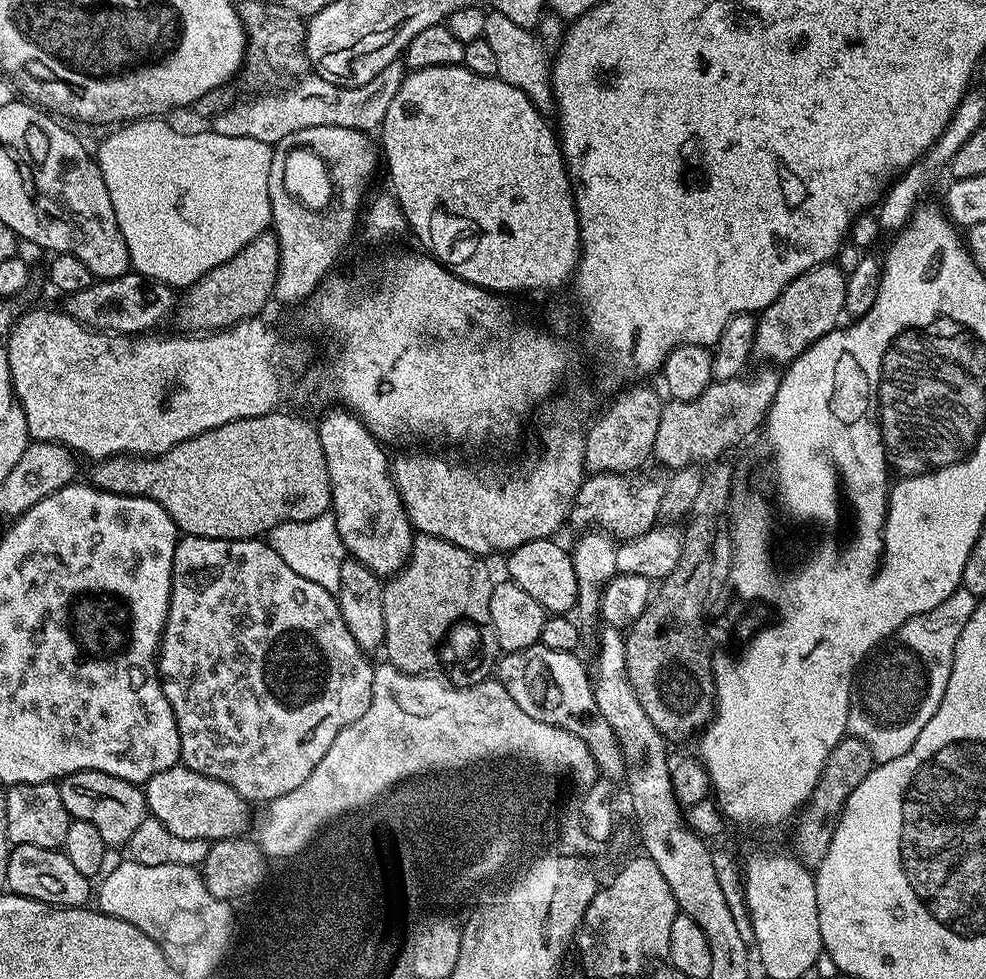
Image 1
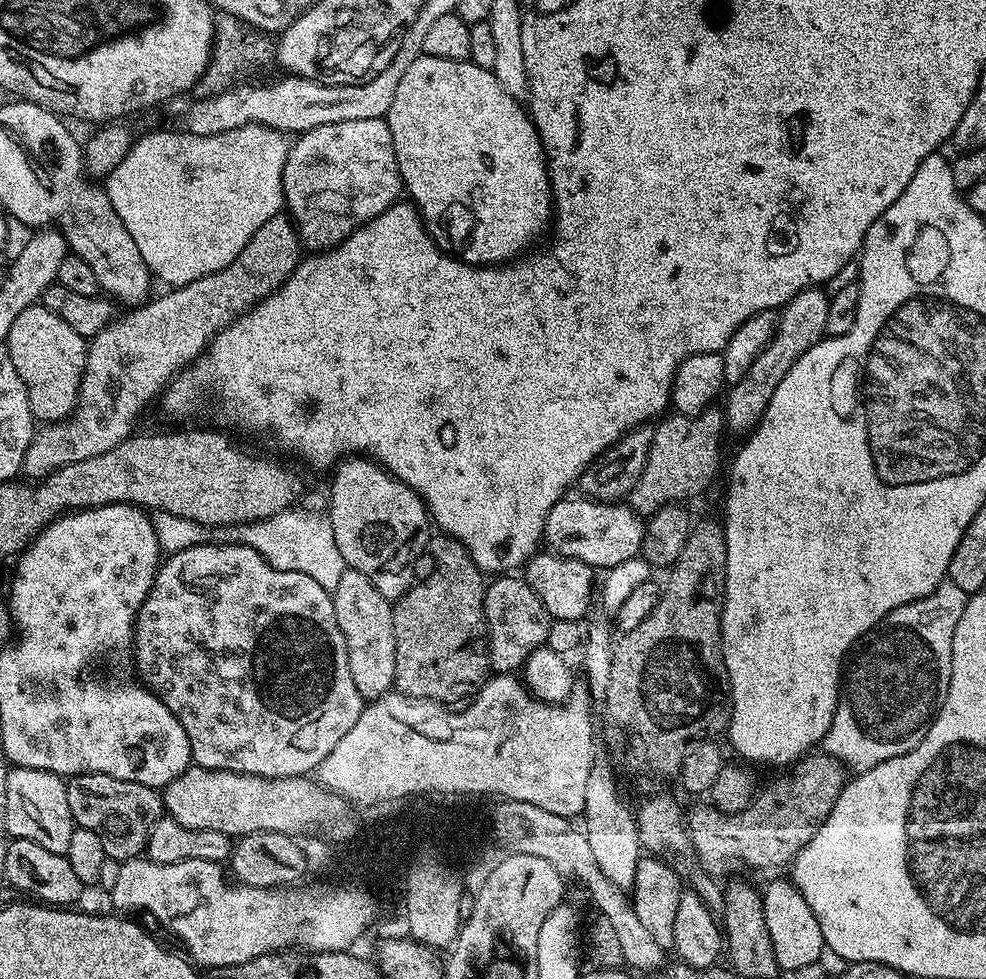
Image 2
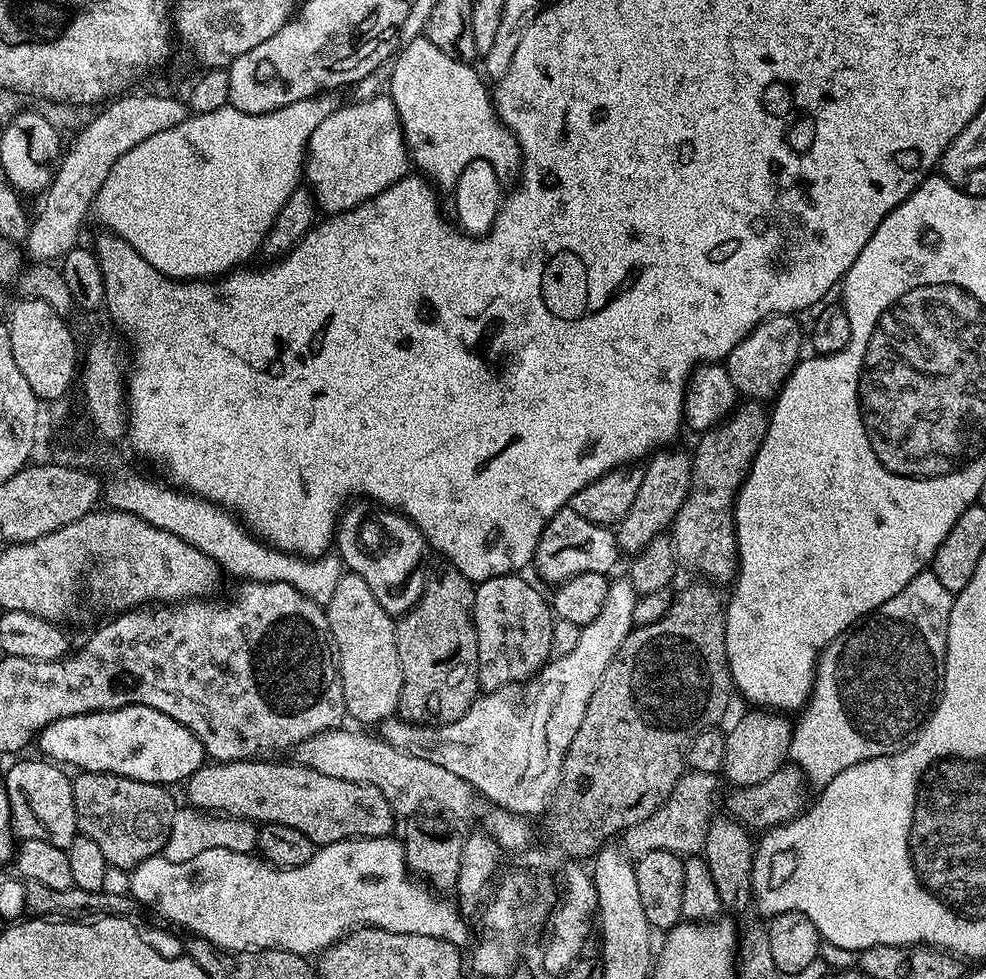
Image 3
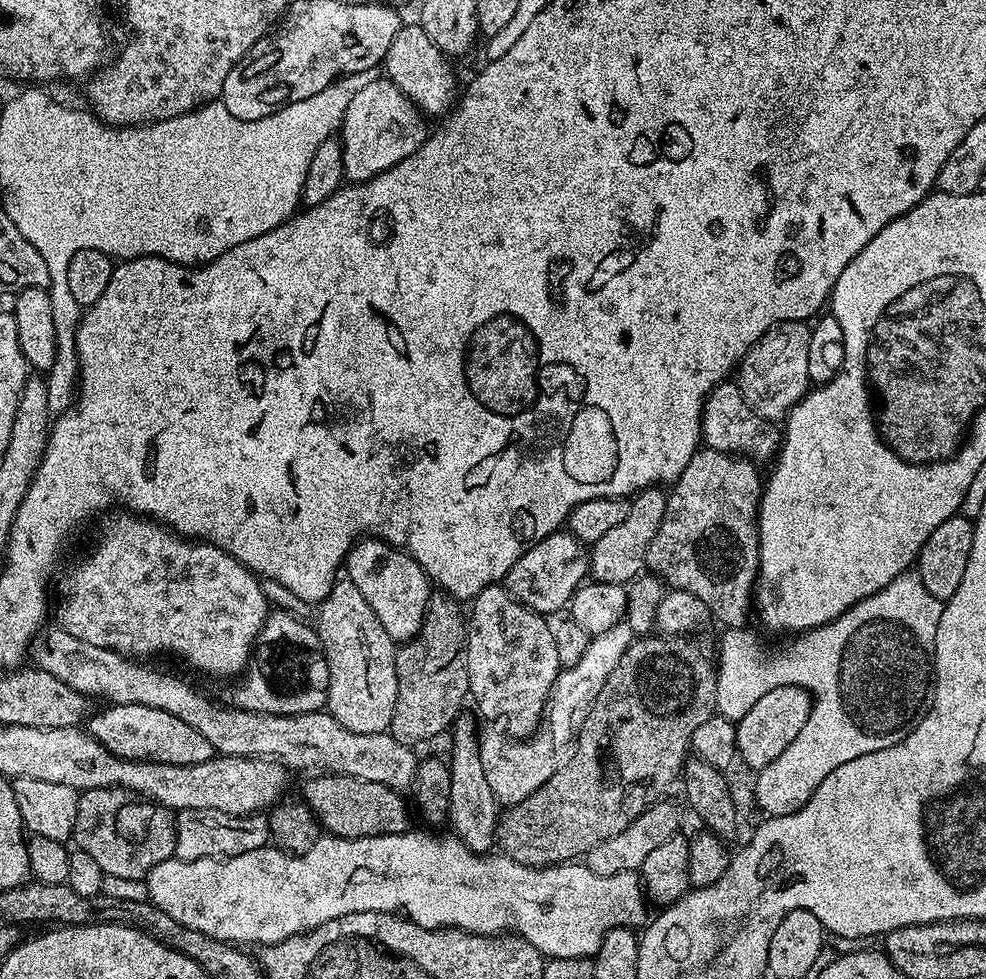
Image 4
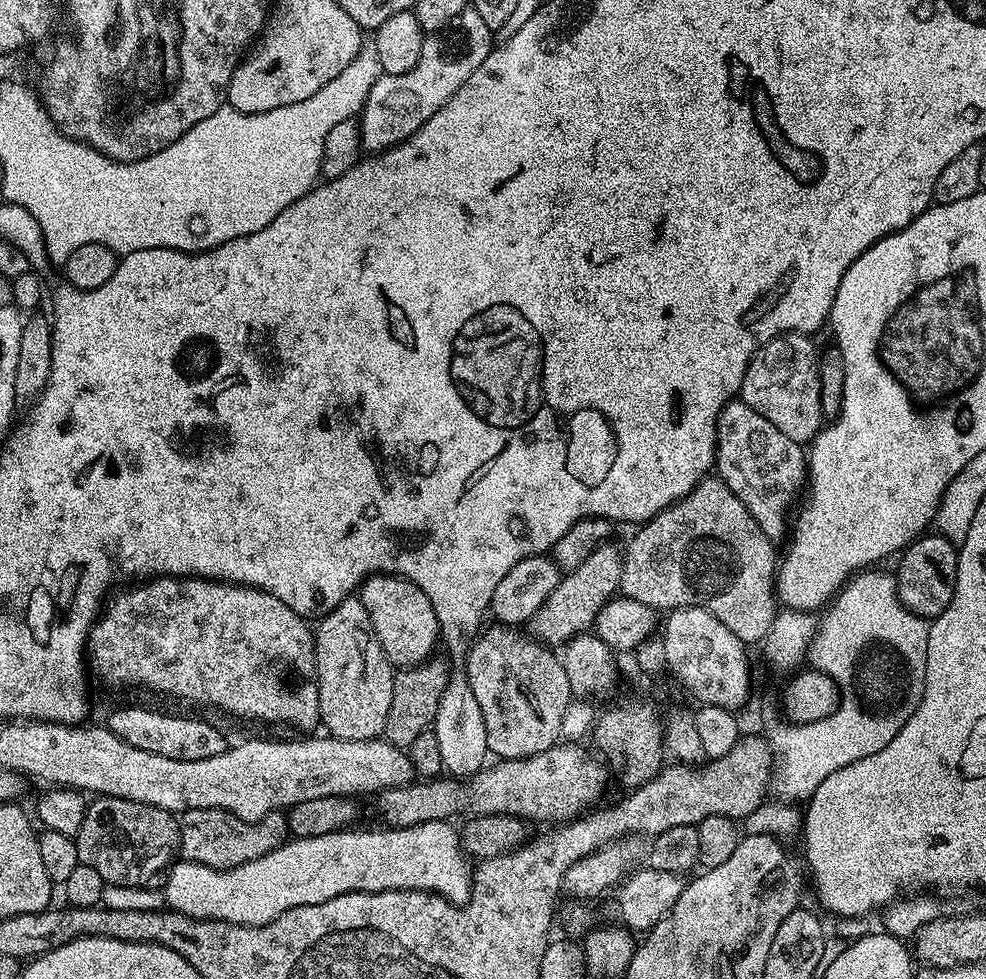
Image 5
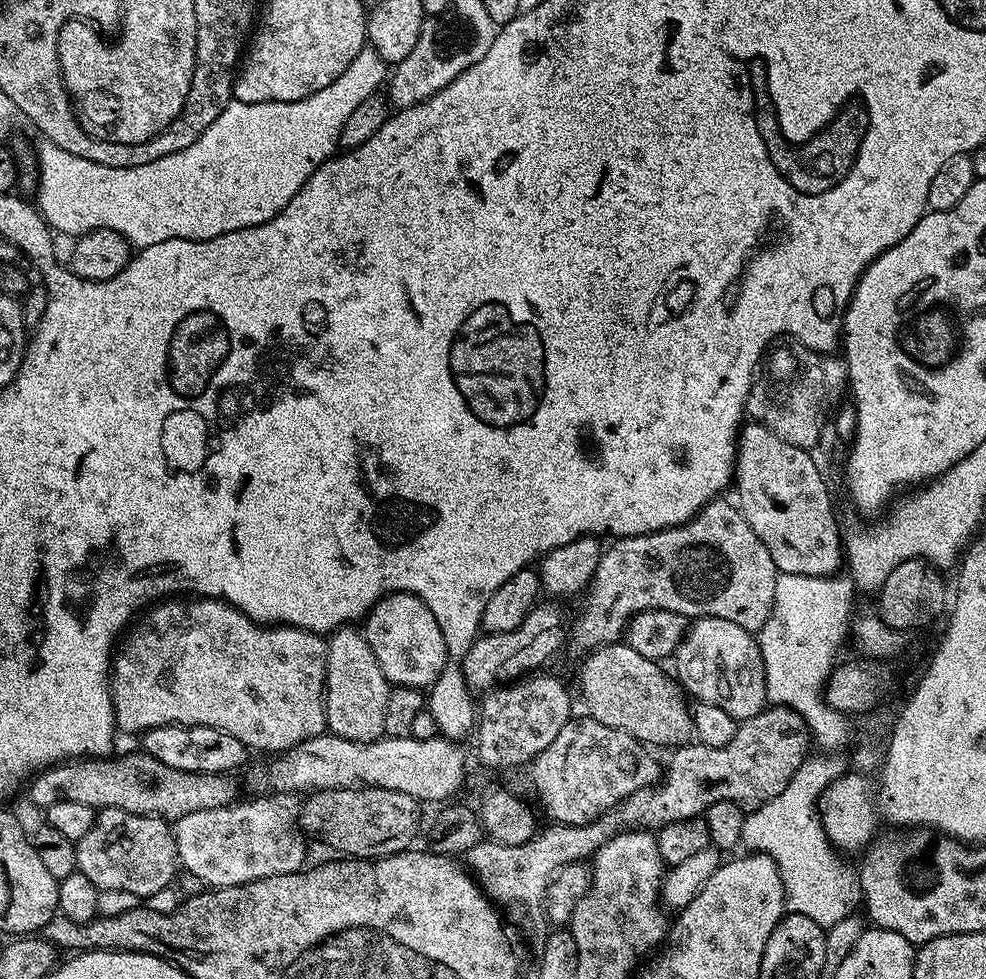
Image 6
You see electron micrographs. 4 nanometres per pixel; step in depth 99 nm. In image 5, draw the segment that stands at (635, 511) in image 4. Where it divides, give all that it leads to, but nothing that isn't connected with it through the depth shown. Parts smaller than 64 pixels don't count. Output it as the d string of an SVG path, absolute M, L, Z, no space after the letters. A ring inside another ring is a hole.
M605 542L593 550L582 566L561 575L558 586L554 586L546 602L542 602L526 625L532 639L545 646L563 646L569 644L575 636L589 631L595 625L598 610L620 592L623 565L623 551L619 547L616 549L612 542Z

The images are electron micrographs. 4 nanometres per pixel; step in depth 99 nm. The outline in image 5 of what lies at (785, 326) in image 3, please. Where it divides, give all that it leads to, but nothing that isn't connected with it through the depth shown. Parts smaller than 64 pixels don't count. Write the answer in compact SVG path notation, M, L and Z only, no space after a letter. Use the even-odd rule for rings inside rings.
M786 332L763 344L750 358L738 393L746 406L758 410L766 422L774 422L786 438L794 438L794 442L801 446L811 445L826 424L822 410L818 351L812 340L815 339L799 332Z

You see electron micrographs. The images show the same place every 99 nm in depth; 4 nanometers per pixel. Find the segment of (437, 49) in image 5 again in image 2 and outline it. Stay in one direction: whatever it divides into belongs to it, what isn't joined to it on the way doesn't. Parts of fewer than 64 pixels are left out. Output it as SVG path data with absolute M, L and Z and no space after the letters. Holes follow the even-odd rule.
M362 118L359 122L334 122L326 126L311 128L308 132L299 133L291 141L286 166L282 174L282 186L284 187L284 202L286 211L296 224L296 231L300 234L300 243L309 253L319 254L328 251L330 248L336 248L354 230L358 230L363 224L368 224L378 214L385 212L392 204L397 203L402 196L402 185L400 183L400 171L398 162L394 158L394 138L390 138L390 126L387 119L379 120L378 118Z

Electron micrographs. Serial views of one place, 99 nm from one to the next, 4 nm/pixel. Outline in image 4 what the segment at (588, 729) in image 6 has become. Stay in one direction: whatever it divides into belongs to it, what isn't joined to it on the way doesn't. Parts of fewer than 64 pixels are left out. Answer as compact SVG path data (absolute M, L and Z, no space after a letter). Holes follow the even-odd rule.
M316 774L313 780L304 784L303 803L316 819L327 835L342 838L374 838L386 834L402 834L409 831L408 804L401 793L390 786L382 786L382 782L370 782L353 776L335 774Z

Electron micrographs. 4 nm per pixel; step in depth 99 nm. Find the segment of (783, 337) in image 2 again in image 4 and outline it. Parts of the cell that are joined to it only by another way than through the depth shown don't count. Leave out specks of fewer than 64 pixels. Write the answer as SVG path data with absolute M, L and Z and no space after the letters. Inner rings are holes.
M704 446L686 462L686 470L671 485L667 493L666 514L650 550L646 550L646 568L660 577L669 589L689 592L702 598L709 613L724 623L725 629L744 628L748 615L754 612L754 593L760 575L760 531L756 515L760 513L762 472L753 461L743 456L731 456Z

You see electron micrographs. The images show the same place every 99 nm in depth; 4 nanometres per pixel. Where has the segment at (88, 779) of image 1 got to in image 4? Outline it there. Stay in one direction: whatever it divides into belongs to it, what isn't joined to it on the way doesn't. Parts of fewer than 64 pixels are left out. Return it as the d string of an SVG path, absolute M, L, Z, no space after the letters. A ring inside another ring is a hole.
M91 788L80 793L72 835L75 847L90 854L90 858L102 866L105 876L144 880L154 866L173 859L176 854L176 817L173 809L164 808L147 796L139 796L137 792L125 788Z

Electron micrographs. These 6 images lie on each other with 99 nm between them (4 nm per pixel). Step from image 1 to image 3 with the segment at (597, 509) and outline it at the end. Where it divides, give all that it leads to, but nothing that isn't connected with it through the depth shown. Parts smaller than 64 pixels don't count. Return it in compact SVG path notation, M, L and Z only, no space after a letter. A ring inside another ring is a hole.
M571 508L558 510L554 518L542 530L542 538L536 547L534 569L549 586L563 584L565 580L574 578L578 574L591 572L611 573L616 559L621 559L620 545L616 542L616 533L611 527L594 522L586 522L580 514Z

